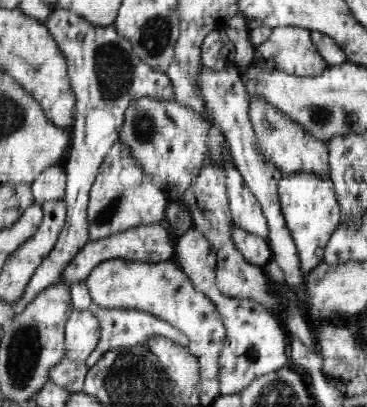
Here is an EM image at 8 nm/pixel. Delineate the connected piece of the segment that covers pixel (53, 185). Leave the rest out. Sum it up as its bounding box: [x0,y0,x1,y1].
[31,165,66,205]

